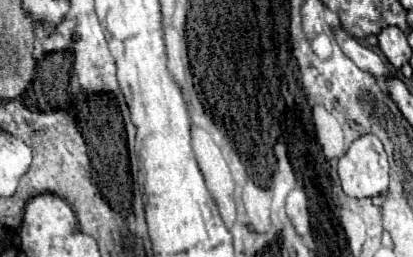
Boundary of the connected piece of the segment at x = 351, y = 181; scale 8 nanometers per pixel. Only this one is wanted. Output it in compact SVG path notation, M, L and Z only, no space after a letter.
M361 135L339 159L341 187L349 197L375 197L387 191L389 159L375 135Z

